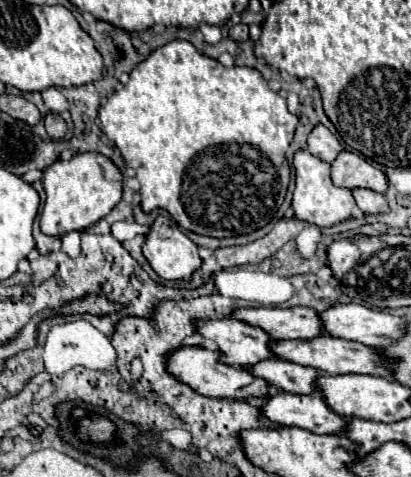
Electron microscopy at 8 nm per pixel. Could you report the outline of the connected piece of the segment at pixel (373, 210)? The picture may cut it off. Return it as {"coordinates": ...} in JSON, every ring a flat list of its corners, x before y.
{"coordinates":[[354,188,352,196,354,196,356,204,360,206,360,210,364,214,384,214,384,212,390,212,390,206,388,206,384,194,380,194,380,192,374,192,374,190,368,190,368,188]]}

